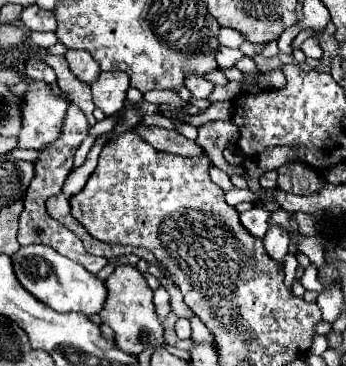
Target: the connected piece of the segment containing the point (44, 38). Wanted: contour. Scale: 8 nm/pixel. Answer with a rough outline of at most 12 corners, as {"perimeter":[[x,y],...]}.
{"perimeter":[[32,33],[30,39],[44,49],[58,43],[58,35]]}

